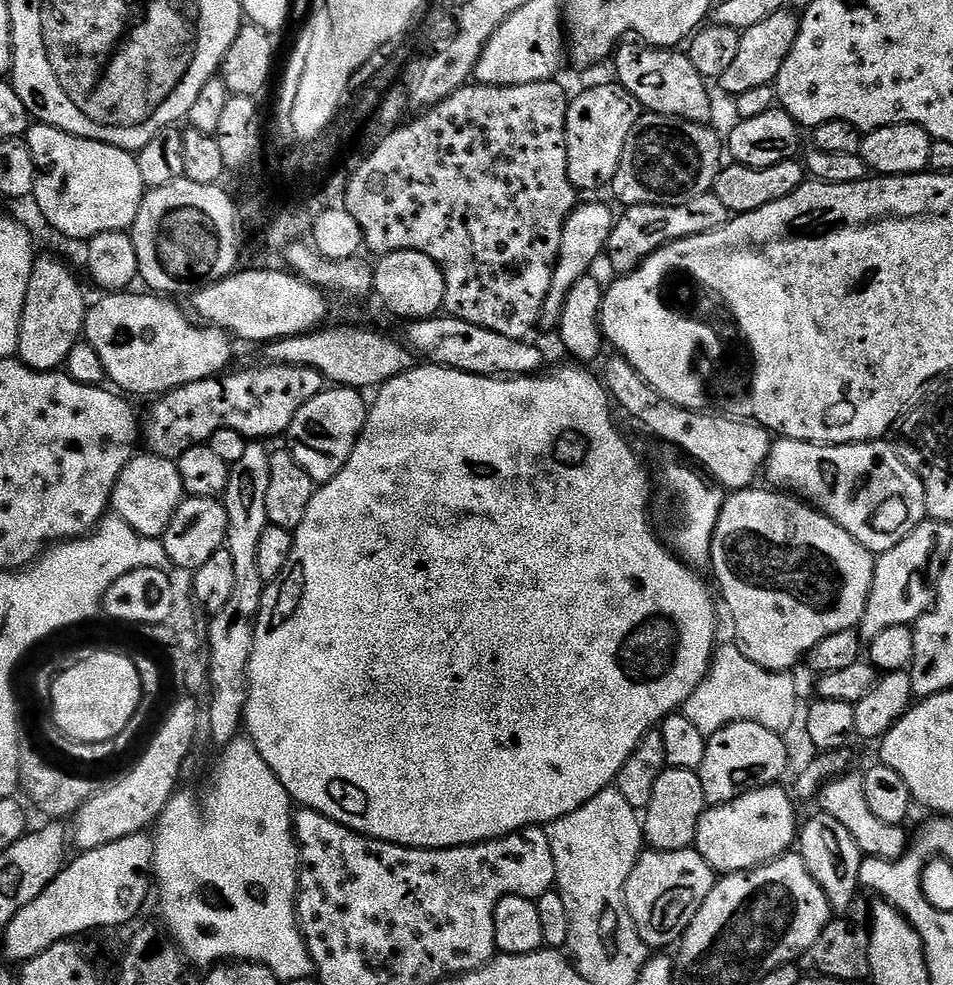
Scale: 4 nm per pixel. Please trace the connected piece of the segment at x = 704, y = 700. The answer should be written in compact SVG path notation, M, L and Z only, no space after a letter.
M721 643L712 657L712 665L706 678L700 683L698 690L694 690L694 694L690 694L690 698L686 698L682 714L686 718L690 718L691 724L697 730L702 730L702 734L706 737L718 734L718 730L722 730L734 722L758 722L758 726L766 726L766 730L788 734L792 728L792 723L795 720L797 723L798 720L798 712L796 716L796 680L794 677L795 675L787 672L771 672L754 662L750 662L750 658L746 658L746 654L735 643Z

